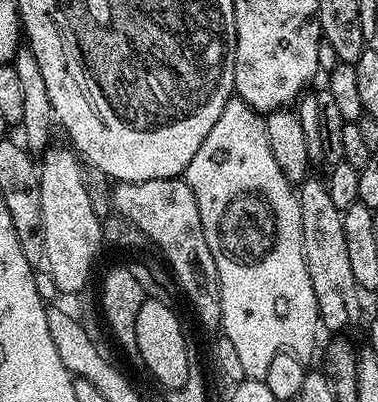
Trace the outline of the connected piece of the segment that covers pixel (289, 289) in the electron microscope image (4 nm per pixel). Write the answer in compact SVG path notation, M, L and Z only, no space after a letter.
M232 97L225 105L225 109L221 109L221 117L217 117L217 125L213 125L213 129L209 129L209 137L205 137L205 141L201 141L201 149L197 149L197 153L193 153L193 161L189 161L185 178L197 197L197 209L203 220L206 221L207 243L211 247L217 265L221 285L221 313L223 314L221 331L222 334L229 337L229 341L233 341L247 378L263 380L265 369L269 369L273 357L277 357L277 353L282 351L296 355L300 361L307 361L307 358L315 351L315 338L318 337L319 331L321 332L317 297L313 297L313 281L309 281L309 269L305 269L305 253L301 249L299 196L296 188L285 177L285 173L281 173L281 165L277 165L277 157L273 157L273 149L269 149L269 137L264 116L260 112L254 111L249 105L245 105L245 101Z

